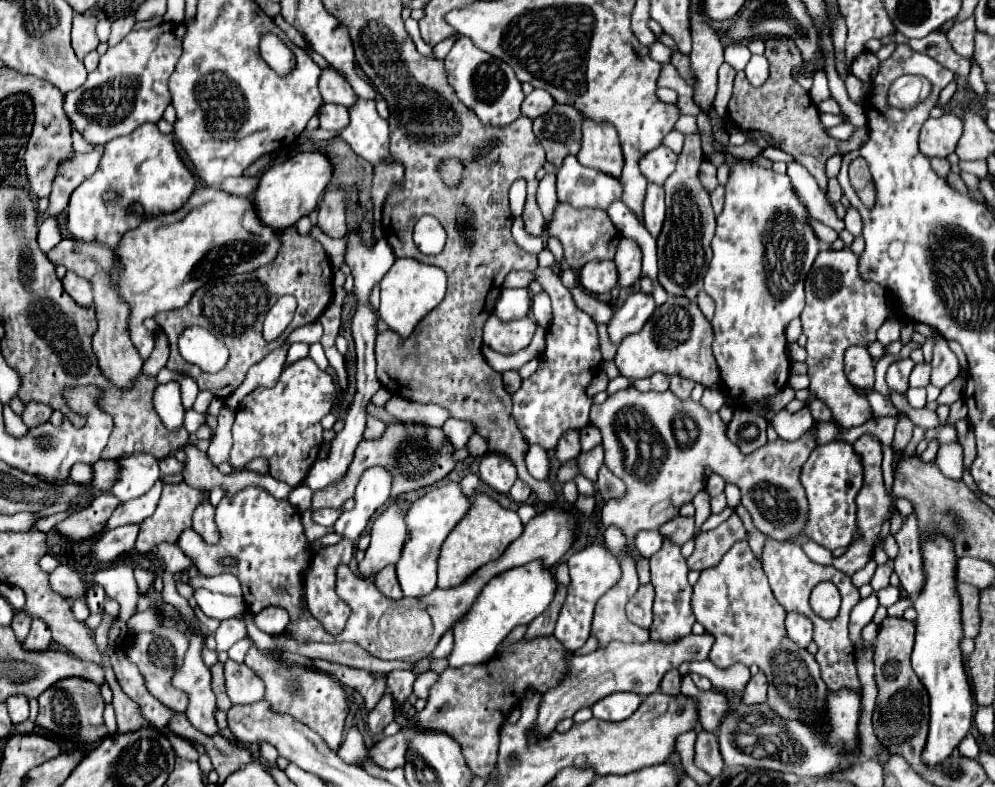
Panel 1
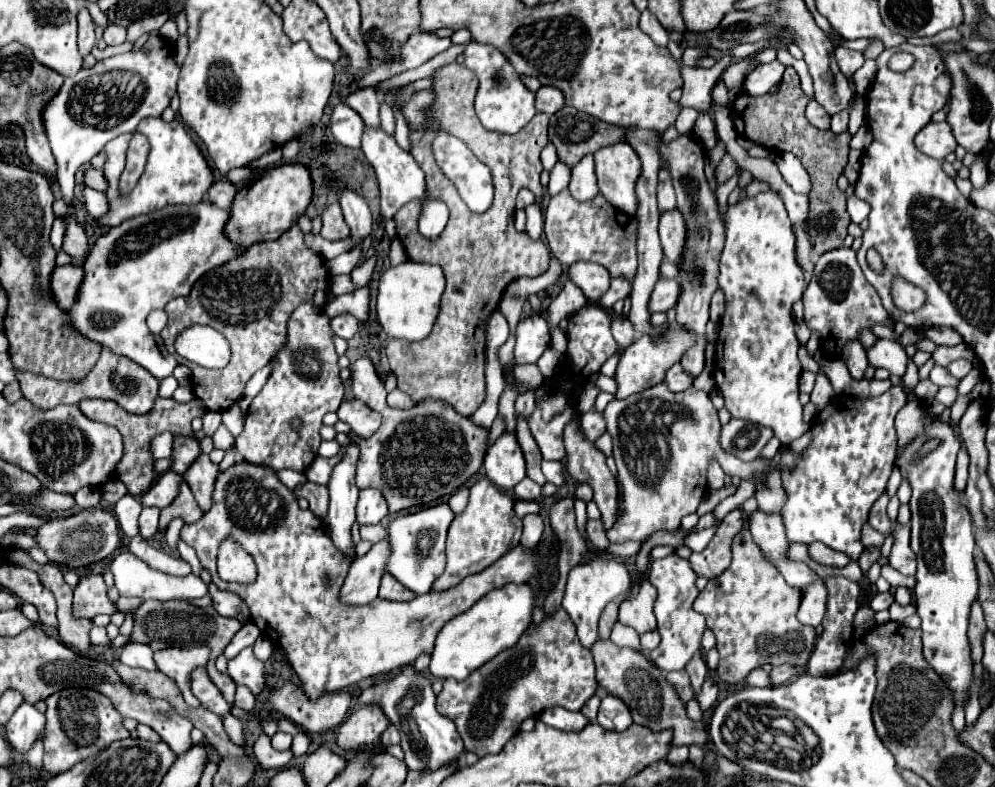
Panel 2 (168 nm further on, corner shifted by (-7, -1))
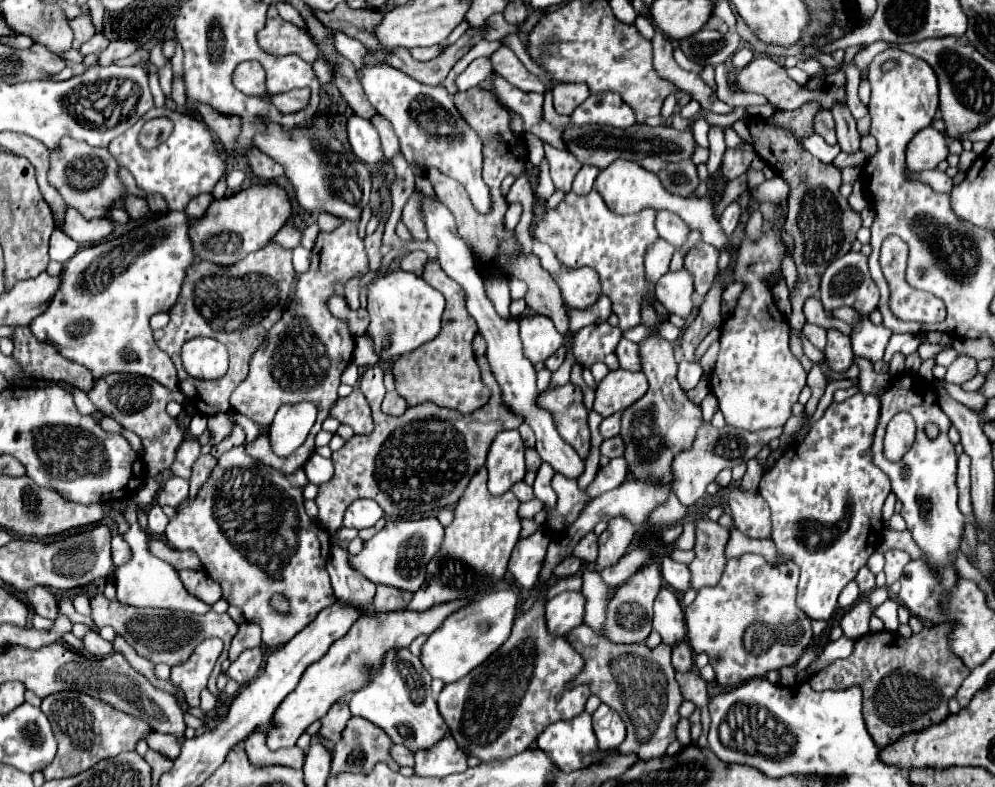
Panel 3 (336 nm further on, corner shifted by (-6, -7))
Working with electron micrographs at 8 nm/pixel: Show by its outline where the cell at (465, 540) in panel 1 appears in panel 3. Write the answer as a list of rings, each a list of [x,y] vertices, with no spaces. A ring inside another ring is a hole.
[[[480,467],[454,507],[454,519],[446,527],[438,555],[434,555],[426,567],[426,587],[420,587],[420,591],[414,593],[414,599],[406,609],[426,611],[440,603],[470,599],[474,595],[504,587],[510,553],[520,537],[518,505],[520,501],[512,493],[504,493],[500,497],[488,493],[486,467]]]

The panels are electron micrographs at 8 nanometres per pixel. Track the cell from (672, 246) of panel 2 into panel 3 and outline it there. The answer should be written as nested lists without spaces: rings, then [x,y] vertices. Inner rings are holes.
[[[706,243],[698,245],[694,251],[686,255],[684,267],[694,277],[694,287],[700,297],[704,297],[706,291],[710,291],[714,279],[718,277],[718,257],[720,257],[720,251]]]

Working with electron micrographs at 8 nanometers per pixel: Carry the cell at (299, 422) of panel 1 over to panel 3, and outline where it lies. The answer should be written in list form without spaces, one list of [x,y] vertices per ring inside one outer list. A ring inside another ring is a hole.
[[[344,221],[338,229],[330,233],[318,233],[316,245],[310,255],[310,269],[298,275],[294,297],[282,313],[282,319],[278,319],[278,323],[274,323],[274,327],[266,333],[262,347],[258,347],[258,351],[254,351],[250,359],[248,377],[230,395],[230,407],[236,413],[258,421],[258,425],[268,431],[274,413],[282,403],[312,401],[318,407],[318,419],[304,445],[300,445],[287,457],[279,457],[272,451],[269,432],[245,445],[248,455],[257,461],[284,473],[294,473],[314,453],[314,437],[320,431],[322,421],[328,417],[328,409],[338,399],[340,375],[350,365],[354,351],[354,337],[348,329],[348,321],[330,313],[328,299],[336,295],[336,283],[346,285],[346,281],[364,277],[366,273],[368,255],[364,251],[364,241],[360,239],[358,225],[354,221]]]

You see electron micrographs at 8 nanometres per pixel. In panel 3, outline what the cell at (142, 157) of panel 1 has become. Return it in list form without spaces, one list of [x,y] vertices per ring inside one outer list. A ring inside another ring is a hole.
[[[168,107],[150,109],[126,133],[116,137],[110,143],[108,149],[118,159],[118,163],[134,175],[134,179],[138,181],[138,187],[144,189],[146,193],[160,193],[166,199],[170,211],[184,211],[190,199],[194,199],[200,193],[210,193],[214,189],[214,185],[226,173],[226,151],[222,151],[222,147],[216,145],[216,141],[214,141],[210,129],[206,127],[206,123],[192,113],[172,111]],[[160,115],[166,115],[166,117],[174,119],[172,135],[162,145],[158,145],[156,149],[150,149],[150,151],[142,149],[140,143],[138,143],[140,127],[148,119],[160,117]]]

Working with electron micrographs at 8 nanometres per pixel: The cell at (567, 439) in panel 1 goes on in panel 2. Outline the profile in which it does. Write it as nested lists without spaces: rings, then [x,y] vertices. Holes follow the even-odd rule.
[[[595,409],[583,413],[579,419],[579,431],[587,441],[595,443],[605,433],[605,421],[603,421],[601,413],[597,413]]]

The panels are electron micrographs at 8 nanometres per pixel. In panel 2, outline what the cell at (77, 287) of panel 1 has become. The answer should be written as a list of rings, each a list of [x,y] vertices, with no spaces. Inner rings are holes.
[[[65,265],[55,267],[51,289],[55,293],[57,303],[63,309],[69,309],[75,303],[75,297],[79,297],[79,285],[83,283],[83,269],[77,265]]]

